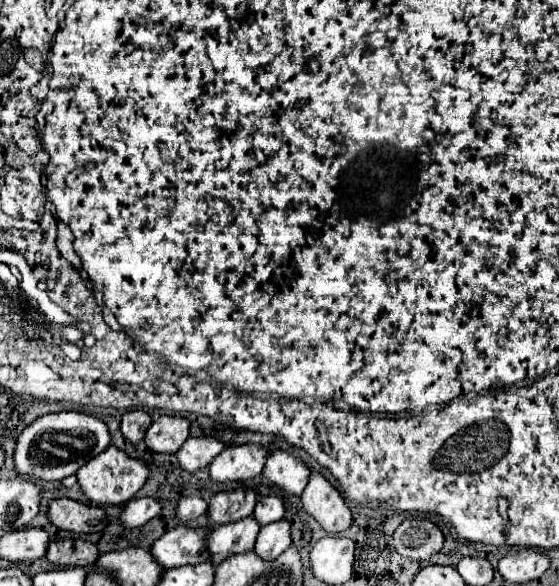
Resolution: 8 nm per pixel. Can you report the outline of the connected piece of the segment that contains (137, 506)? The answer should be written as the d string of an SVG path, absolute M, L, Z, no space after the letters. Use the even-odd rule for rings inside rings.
M135 497L131 499L121 515L121 521L125 527L141 527L147 521L151 521L153 517L157 517L161 513L161 501L155 497Z

